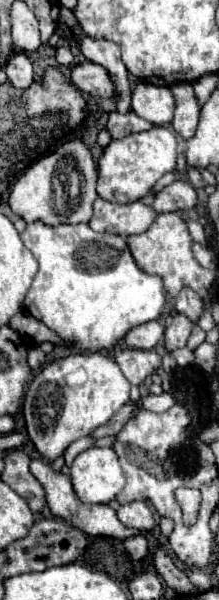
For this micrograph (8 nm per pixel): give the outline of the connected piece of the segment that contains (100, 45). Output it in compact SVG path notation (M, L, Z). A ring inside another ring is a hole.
M83 36L79 48L89 62L99 64L109 72L109 76L117 88L117 94L119 94L116 102L117 111L122 114L131 112L132 93L129 80L127 80L129 72L121 60L119 46L115 42L109 42L109 40L95 40L95 38Z

